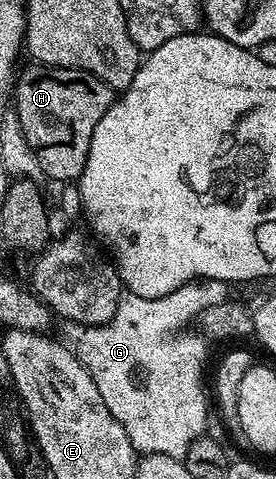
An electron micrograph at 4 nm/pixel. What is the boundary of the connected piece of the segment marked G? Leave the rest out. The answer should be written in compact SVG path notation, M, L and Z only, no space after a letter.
M206 278L188 282L186 286L179 287L175 292L171 292L167 296L159 296L158 298L144 298L143 296L135 296L125 292L122 293L119 304L115 308L115 314L111 316L111 320L107 324L86 326L80 331L81 335L77 338L77 346L75 345L77 358L83 364L83 368L87 368L91 380L95 380L95 388L99 388L99 396L103 396L103 404L107 404L107 412L111 412L111 416L115 416L115 420L119 420L119 424L123 424L123 432L127 432L133 449L142 455L162 454L163 456L184 459L187 448L191 448L193 441L206 433L205 421L209 418L209 402L205 399L205 382L201 377L205 374L205 357L209 354L208 348L205 347L207 342L196 329L193 329L194 331L177 329L180 326L187 325L192 318L193 321L200 319L202 312L207 308L211 308L213 303L226 301L230 297L229 290L231 290L230 283Z

